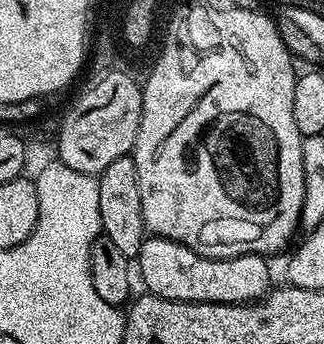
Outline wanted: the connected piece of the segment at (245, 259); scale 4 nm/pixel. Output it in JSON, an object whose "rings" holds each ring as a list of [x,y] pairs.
{"rings":[[[146,236],[137,252],[135,269],[141,272],[141,281],[150,294],[172,301],[194,301],[195,303],[227,303],[243,305],[256,303],[271,288],[269,265],[259,253],[248,253],[227,259],[204,257],[191,251],[178,241],[166,237]]]}

